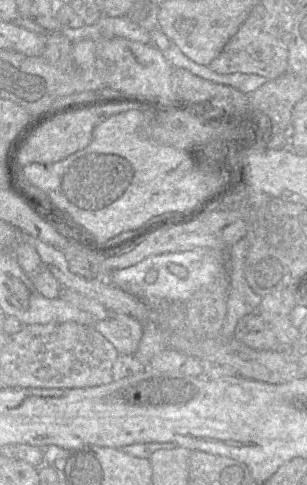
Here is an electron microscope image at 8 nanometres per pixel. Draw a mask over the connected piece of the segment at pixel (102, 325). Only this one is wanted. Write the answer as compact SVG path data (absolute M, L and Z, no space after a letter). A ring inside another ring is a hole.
M110 313L106 319L96 321L93 328L114 345L119 355L134 355L143 336L142 323L119 313Z

